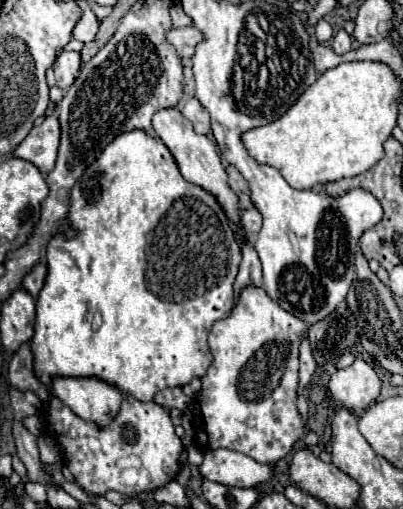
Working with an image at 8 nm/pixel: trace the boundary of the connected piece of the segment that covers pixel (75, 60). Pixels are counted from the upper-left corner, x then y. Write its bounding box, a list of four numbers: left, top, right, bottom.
[53,51,81,89]

